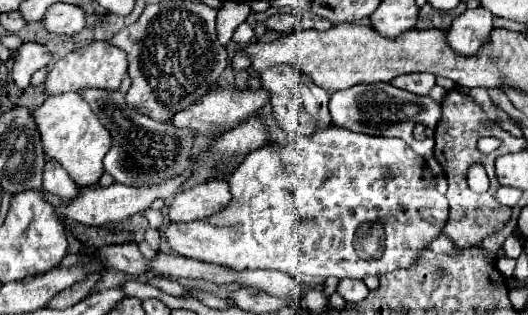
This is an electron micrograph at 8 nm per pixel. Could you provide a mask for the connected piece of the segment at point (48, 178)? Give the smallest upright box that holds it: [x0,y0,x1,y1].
[42,161,78,199]

